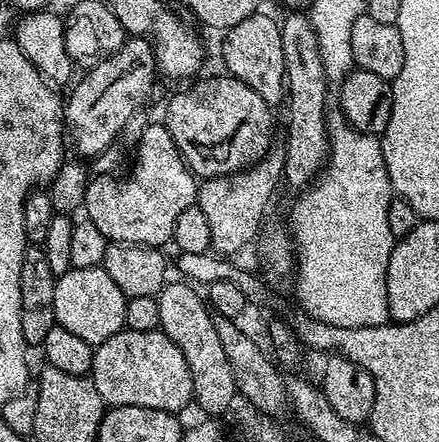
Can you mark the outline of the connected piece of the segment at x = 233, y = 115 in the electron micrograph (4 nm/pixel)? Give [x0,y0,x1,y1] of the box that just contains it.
[162,76,273,180]

